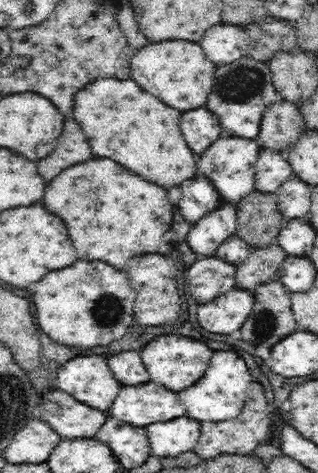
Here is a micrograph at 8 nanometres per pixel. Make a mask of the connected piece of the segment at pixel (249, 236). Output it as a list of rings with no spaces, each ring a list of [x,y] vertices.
[[[252,191],[237,202],[237,225],[235,235],[245,240],[251,248],[262,248],[273,243],[279,230],[284,226],[285,219],[279,211],[276,193]]]

